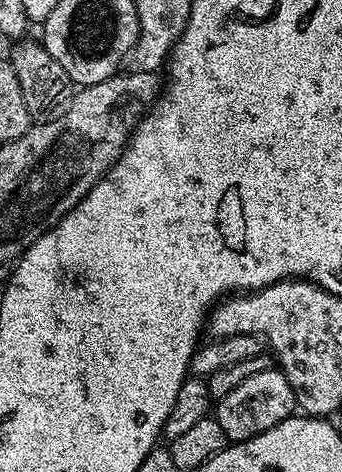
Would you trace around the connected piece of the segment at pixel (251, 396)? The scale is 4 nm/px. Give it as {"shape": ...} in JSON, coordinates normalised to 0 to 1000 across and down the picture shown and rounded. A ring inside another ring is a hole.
{"shape":[[[798,780],[708,805],[708,814],[696,814],[696,822],[673,831],[673,839],[640,845],[626,860],[626,883],[637,898],[649,898],[649,915],[661,915],[670,939],[716,936],[722,928],[778,915],[778,907],[801,907],[801,898],[857,883],[865,867],[851,809],[827,782]]]}

